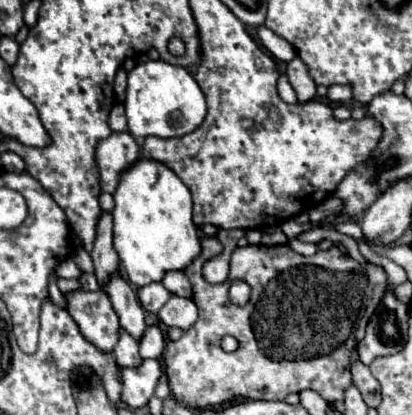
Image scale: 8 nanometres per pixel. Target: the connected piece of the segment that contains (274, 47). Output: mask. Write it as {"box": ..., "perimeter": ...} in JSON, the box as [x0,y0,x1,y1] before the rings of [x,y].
{"box":[259,26,295,62],"perimeter":[[[261,26],[261,28],[259,28],[259,40],[261,40],[261,44],[263,44],[277,60],[289,62],[289,60],[295,58],[293,46],[289,46],[289,42],[285,42],[281,36],[273,34],[267,26]]]}

